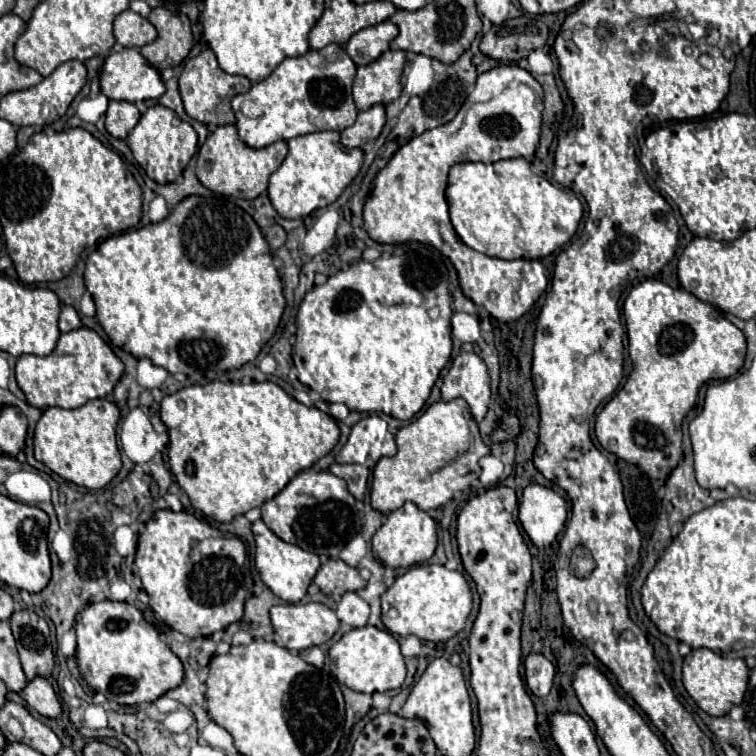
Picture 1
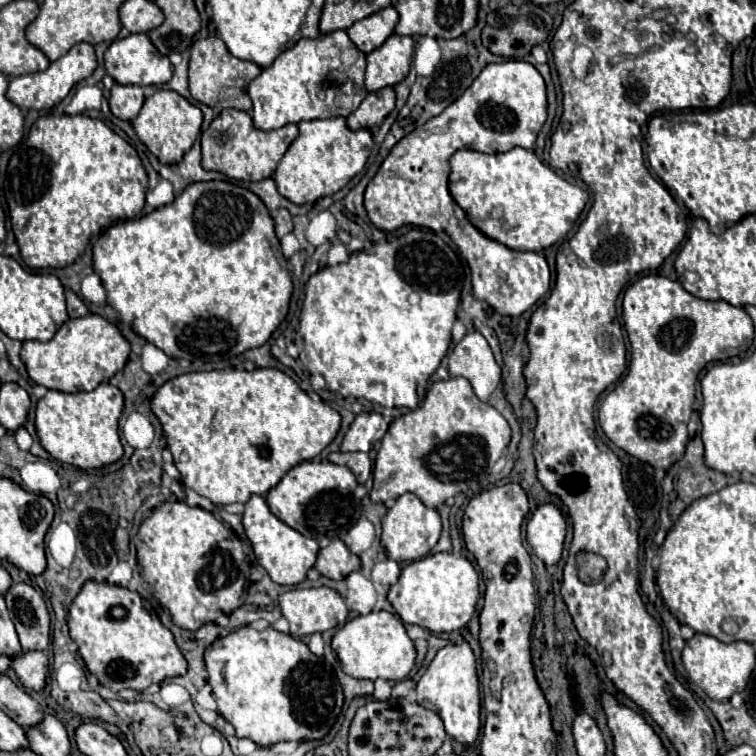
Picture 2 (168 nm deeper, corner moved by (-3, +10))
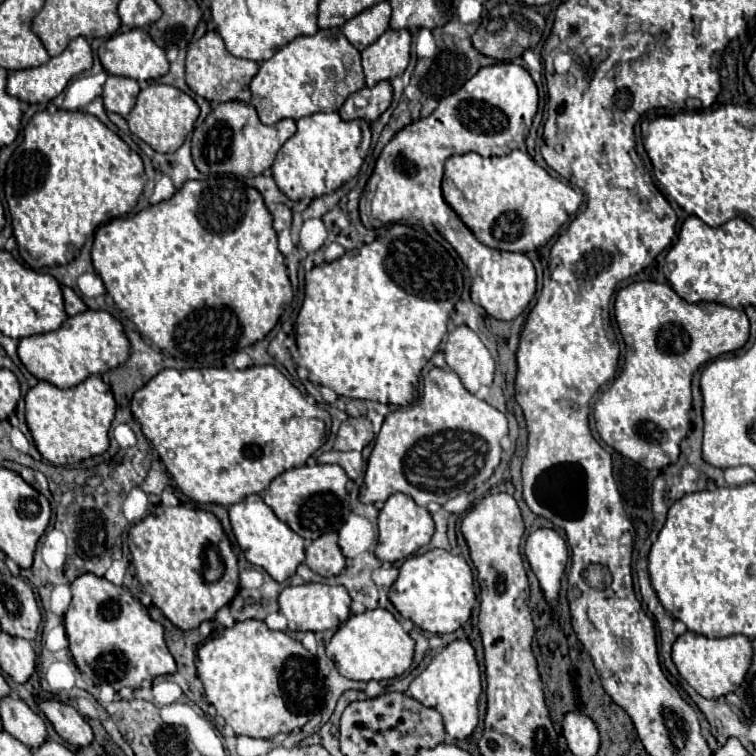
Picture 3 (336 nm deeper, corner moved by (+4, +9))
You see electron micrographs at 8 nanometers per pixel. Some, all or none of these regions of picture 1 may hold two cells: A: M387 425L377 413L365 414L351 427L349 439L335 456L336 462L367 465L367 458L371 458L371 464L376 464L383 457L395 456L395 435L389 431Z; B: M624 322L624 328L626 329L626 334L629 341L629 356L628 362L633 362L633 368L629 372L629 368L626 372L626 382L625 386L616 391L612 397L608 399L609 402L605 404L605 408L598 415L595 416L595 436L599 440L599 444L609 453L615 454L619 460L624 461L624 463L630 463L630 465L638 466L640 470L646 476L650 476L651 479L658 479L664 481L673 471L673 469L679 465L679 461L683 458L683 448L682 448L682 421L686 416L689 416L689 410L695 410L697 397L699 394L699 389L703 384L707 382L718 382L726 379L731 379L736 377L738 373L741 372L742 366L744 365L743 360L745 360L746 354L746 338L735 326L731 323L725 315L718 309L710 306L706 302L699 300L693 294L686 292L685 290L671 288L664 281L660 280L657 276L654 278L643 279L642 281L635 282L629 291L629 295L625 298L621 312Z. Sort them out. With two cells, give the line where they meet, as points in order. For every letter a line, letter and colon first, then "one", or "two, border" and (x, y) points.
A: one
B: one

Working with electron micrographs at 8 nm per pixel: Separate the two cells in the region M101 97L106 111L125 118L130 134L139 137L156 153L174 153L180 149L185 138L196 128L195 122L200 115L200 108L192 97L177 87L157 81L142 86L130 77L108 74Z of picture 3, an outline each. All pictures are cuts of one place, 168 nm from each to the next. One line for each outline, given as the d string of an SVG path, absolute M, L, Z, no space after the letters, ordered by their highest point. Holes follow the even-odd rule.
M108 74L101 95L106 111L117 113L123 118L129 116L139 96L141 86L141 83L130 77Z
M156 81L141 86L135 105L125 119L130 134L139 137L150 149L154 149L156 153L174 153L196 128L199 109L197 102L184 91Z

